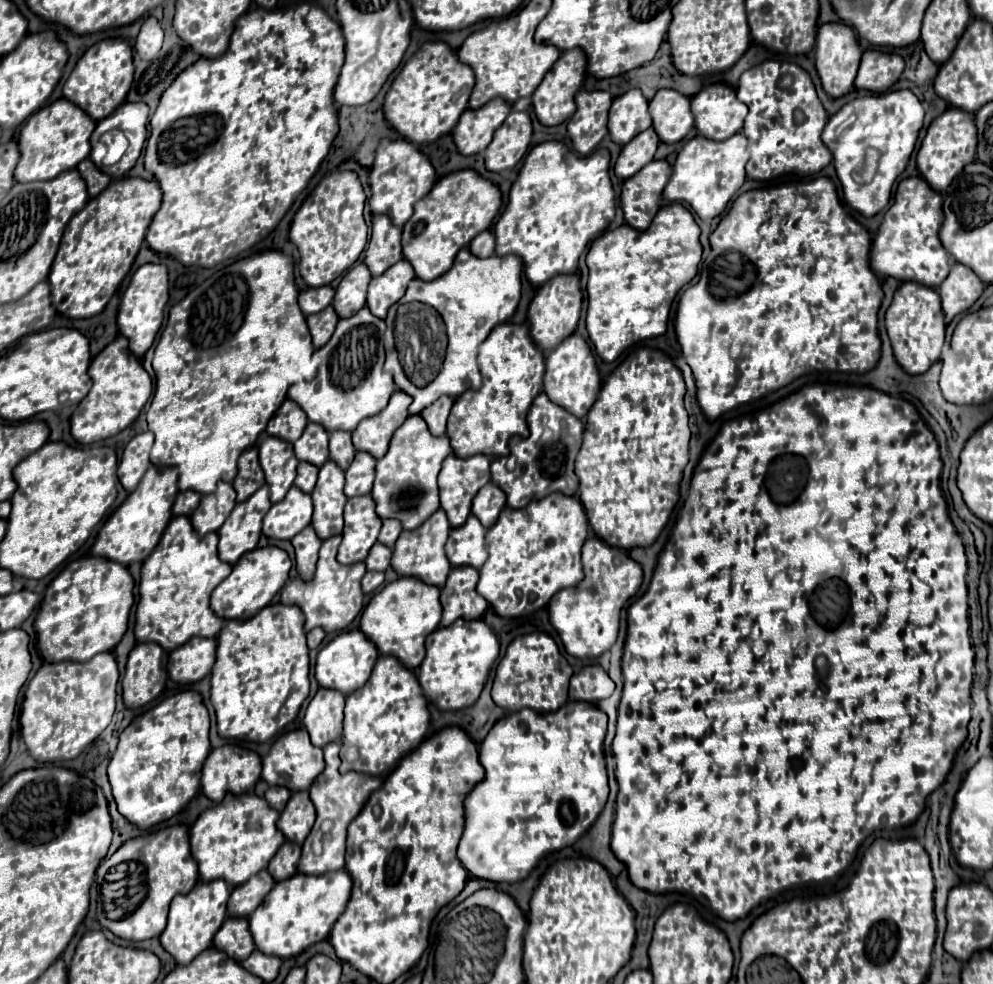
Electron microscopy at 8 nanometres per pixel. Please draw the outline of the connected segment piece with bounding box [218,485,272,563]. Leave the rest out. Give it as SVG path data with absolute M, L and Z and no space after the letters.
M264 485L252 497L232 509L224 525L218 529L218 555L222 561L236 563L244 553L258 545L262 519L272 507L268 497L268 485Z

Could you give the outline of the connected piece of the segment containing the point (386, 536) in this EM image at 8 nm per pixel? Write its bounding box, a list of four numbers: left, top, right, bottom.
[378,519,402,549]

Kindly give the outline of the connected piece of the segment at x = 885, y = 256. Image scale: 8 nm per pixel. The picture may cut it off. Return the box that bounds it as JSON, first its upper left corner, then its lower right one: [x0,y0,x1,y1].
[872,177,950,287]

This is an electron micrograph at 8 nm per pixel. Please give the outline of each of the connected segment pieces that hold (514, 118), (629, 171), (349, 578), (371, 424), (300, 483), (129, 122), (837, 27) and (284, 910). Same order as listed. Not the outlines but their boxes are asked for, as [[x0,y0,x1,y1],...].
[[486,111,532,169],[614,129,660,179],[280,537,366,633],[352,391,412,459],[294,461,318,493],[90,103,148,177],[816,23,862,97],[248,869,352,959]]

